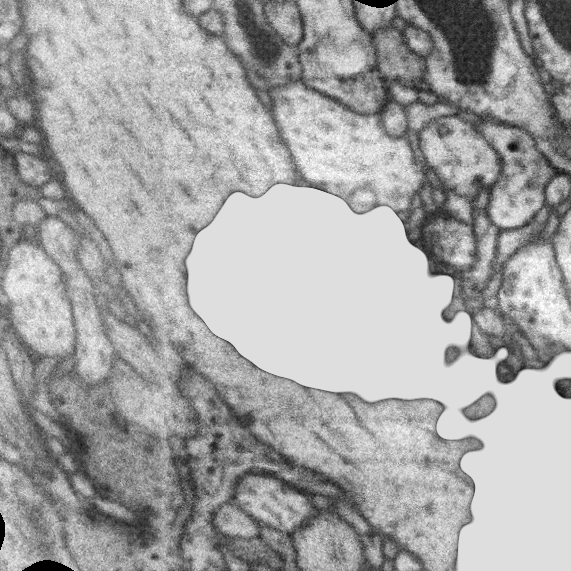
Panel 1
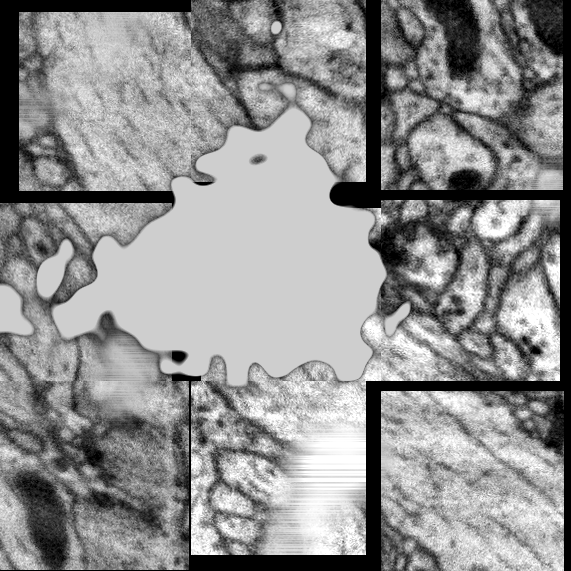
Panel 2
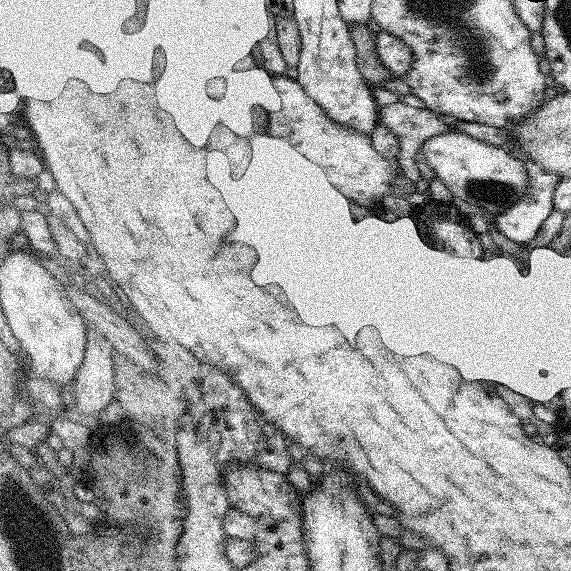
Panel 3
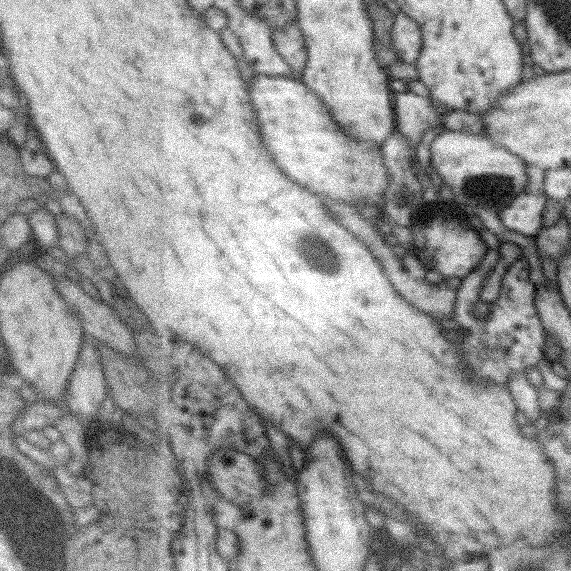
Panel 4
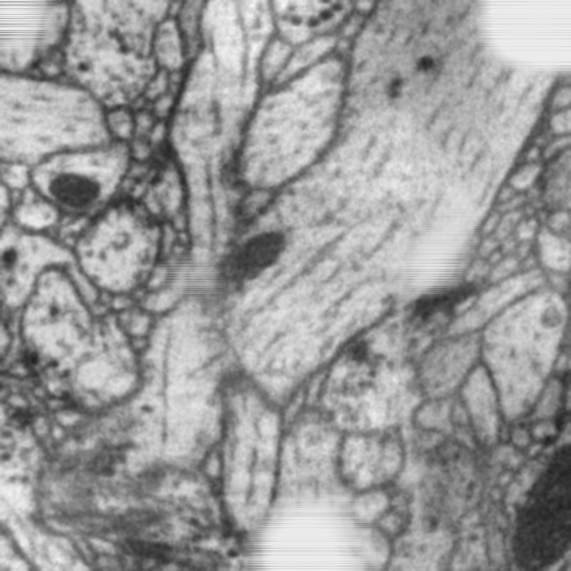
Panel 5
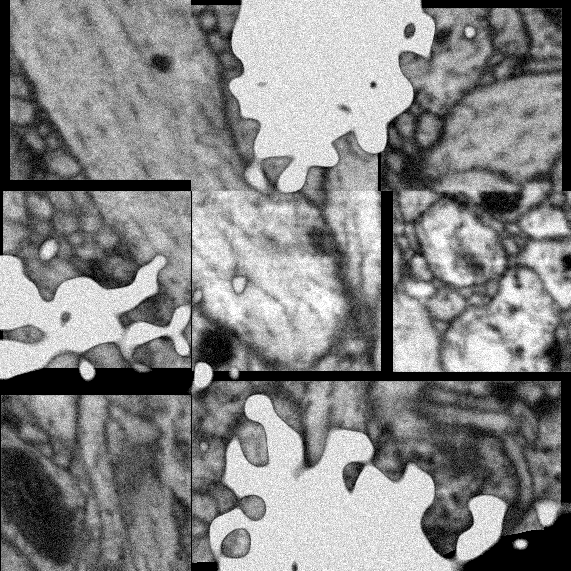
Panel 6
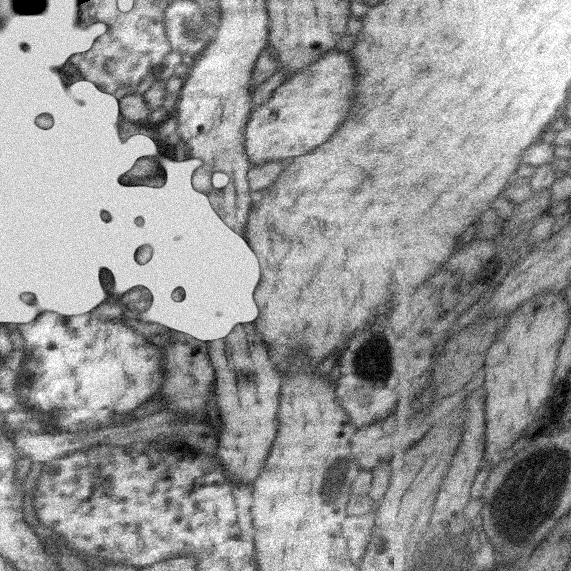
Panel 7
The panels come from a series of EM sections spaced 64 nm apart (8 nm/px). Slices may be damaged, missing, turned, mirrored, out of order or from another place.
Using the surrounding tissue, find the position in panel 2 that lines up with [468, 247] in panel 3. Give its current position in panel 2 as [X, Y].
[444, 258]

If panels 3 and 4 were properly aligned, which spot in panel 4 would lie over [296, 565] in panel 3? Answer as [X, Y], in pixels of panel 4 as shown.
[289, 560]

